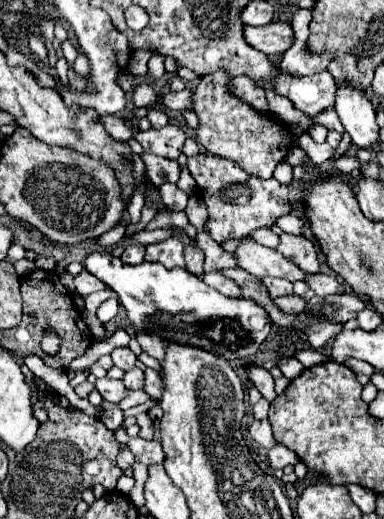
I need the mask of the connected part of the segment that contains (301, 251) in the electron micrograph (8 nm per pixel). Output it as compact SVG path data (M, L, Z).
M280 233L280 243L276 245L276 251L282 253L286 259L290 259L304 273L318 273L318 269L320 269L318 257L316 257L316 247L304 237Z

